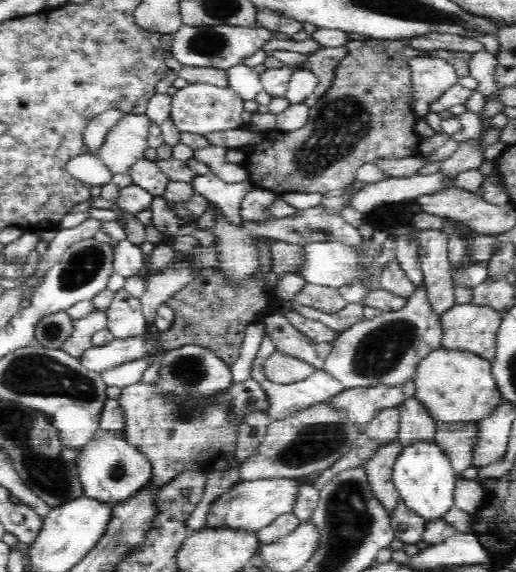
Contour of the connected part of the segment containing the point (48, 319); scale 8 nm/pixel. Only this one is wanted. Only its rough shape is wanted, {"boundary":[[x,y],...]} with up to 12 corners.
{"boundary":[[64,310],[37,321],[34,340],[61,350],[74,320]]}

